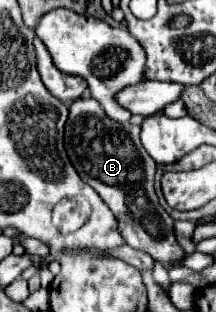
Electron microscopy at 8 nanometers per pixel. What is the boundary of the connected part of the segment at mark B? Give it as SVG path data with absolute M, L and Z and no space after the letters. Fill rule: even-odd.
M81 97L69 105L69 117L65 123L65 149L79 177L87 185L91 185L99 193L99 197L105 201L105 205L113 211L117 225L121 227L121 237L125 239L125 243L131 245L133 249L149 253L153 259L157 259L165 267L179 265L179 261L183 259L183 251L173 235L173 219L165 213L165 209L157 201L157 195L153 189L155 161L147 155L147 151L143 149L139 141L139 125L115 123L103 113L101 105L93 97Z

